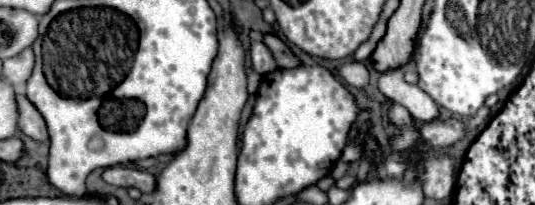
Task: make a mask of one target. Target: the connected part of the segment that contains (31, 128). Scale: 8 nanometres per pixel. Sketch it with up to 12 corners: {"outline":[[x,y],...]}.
{"outline":[[17,95],[21,131],[47,141],[47,125],[25,95]]}

